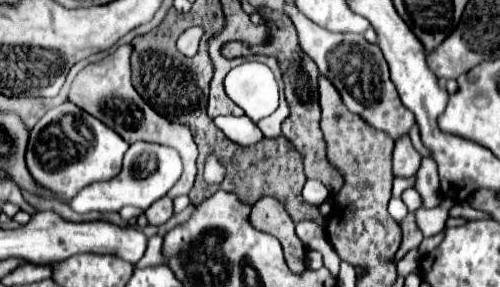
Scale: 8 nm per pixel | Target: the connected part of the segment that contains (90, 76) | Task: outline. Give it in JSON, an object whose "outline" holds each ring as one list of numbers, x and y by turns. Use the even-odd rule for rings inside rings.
{"outline":[[128,44,120,46,114,54,106,56,100,62,88,64,72,82,70,88,70,100,80,106,82,110,90,112,92,116,96,116,98,120,102,120,108,128,112,128,114,132,118,132,128,144,134,144,138,140,144,142,154,142,154,144,162,144,168,148,178,150,182,162,184,162,184,172,180,176,180,180,174,184,174,188,168,192,170,198,188,194,194,178,196,178,196,144,192,140,190,130,184,124,174,124,168,122,166,118,162,118,160,114,156,114,142,98,140,94,134,90,130,74,132,74,132,66,130,66,130,56,132,56,132,48],[130,104,130,106,128,106]]}

